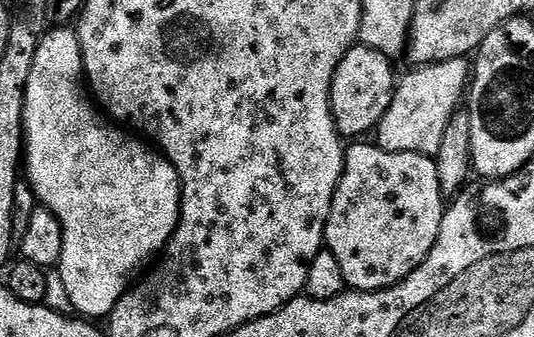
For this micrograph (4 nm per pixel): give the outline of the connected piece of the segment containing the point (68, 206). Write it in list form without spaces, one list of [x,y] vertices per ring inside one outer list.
[[[49,28],[45,32],[43,39],[40,40],[38,55],[34,55],[34,67],[30,70],[30,83],[26,83],[24,160],[22,165],[26,170],[26,180],[31,183],[32,189],[36,192],[37,202],[43,208],[49,209],[58,219],[58,223],[62,223],[63,247],[58,272],[62,275],[62,283],[65,284],[67,297],[71,301],[72,309],[88,317],[107,318],[117,305],[118,299],[128,291],[131,281],[135,278],[133,272],[142,268],[153,257],[154,253],[159,254],[163,250],[169,239],[172,238],[172,232],[180,224],[180,176],[176,168],[168,162],[168,158],[163,153],[153,148],[147,140],[141,139],[139,136],[129,132],[127,128],[113,123],[94,104],[93,98],[86,88],[82,47],[75,28]]]

